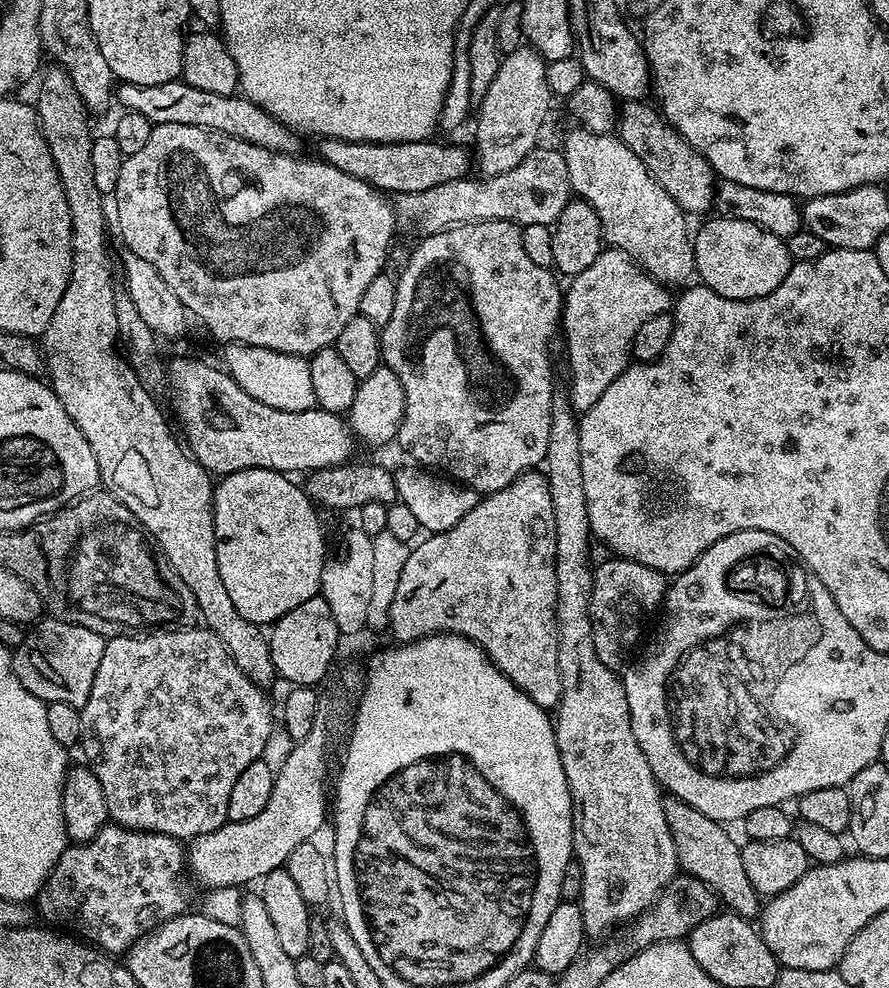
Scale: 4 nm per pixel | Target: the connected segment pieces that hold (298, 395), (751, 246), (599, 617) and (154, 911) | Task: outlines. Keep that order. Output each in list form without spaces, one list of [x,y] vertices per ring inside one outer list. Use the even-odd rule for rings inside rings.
[[[225,344],[222,351],[224,351],[223,367],[235,378],[238,386],[242,386],[246,394],[250,394],[250,398],[287,412],[301,412],[315,405],[314,386],[310,383],[310,366],[305,357],[284,352],[284,360],[292,360],[288,368],[300,368],[300,372],[288,372],[288,368],[284,368],[284,360],[268,360],[268,364],[264,364],[268,348],[262,346]]]
[[[727,214],[706,221],[697,232],[695,229],[692,253],[696,259],[695,275],[710,290],[731,300],[753,300],[770,294],[794,263],[781,237],[770,234],[762,226],[754,226],[754,222],[735,220]]]
[[[612,556],[610,560],[600,563],[593,569],[595,578],[591,594],[591,630],[594,634],[594,650],[602,664],[618,672],[627,661],[627,654],[634,642],[632,638],[632,616],[638,616],[654,609],[663,603],[667,593],[668,580],[665,573],[652,567]]]
[[[109,822],[84,844],[73,843],[65,847],[40,888],[38,903],[49,925],[75,934],[81,941],[99,948],[105,954],[124,954],[153,928],[159,928],[167,920],[189,911],[188,884],[186,848],[181,841],[166,834],[139,832]]]

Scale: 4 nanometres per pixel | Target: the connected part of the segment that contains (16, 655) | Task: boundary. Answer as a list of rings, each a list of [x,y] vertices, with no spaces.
[[[44,618],[25,631],[24,641],[12,652],[12,669],[18,674],[18,682],[22,682],[22,686],[39,700],[48,704],[66,702],[83,709],[102,662],[104,642],[105,637],[86,626]]]

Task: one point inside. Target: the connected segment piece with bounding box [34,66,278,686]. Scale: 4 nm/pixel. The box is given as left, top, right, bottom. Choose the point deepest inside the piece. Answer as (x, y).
(140, 462)

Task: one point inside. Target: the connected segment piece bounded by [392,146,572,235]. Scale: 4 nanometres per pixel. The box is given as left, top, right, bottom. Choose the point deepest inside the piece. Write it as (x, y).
(535, 191)

